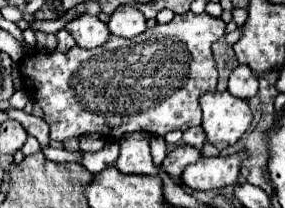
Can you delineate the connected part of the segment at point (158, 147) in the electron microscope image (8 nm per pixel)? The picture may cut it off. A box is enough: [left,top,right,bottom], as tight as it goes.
[152,137,166,169]

